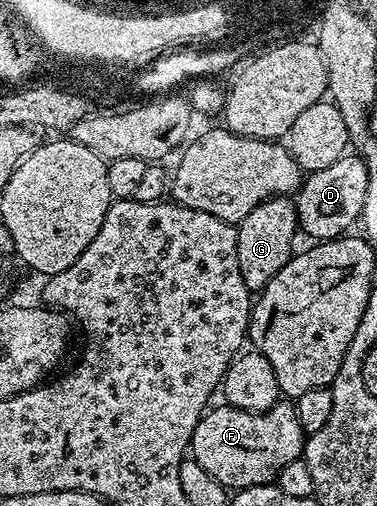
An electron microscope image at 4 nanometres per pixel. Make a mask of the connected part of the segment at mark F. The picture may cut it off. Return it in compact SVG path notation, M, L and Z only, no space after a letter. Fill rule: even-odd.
M278 401L267 412L243 411L225 403L219 406L209 408L195 426L190 455L226 489L267 486L279 469L303 456L306 432L291 402Z

